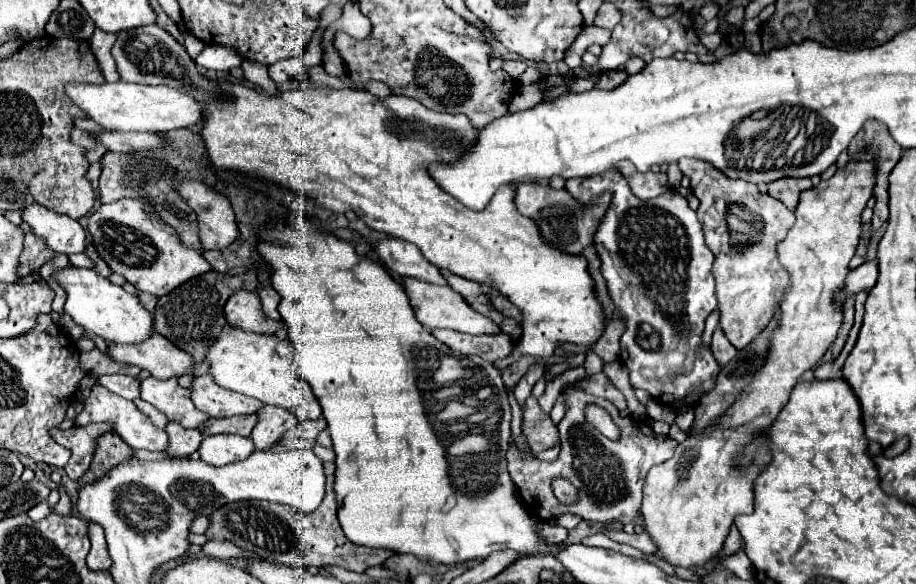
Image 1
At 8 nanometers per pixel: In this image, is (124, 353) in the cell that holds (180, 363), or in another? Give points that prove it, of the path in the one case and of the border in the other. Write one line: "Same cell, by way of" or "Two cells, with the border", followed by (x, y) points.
Same cell, by way of (152, 360)

